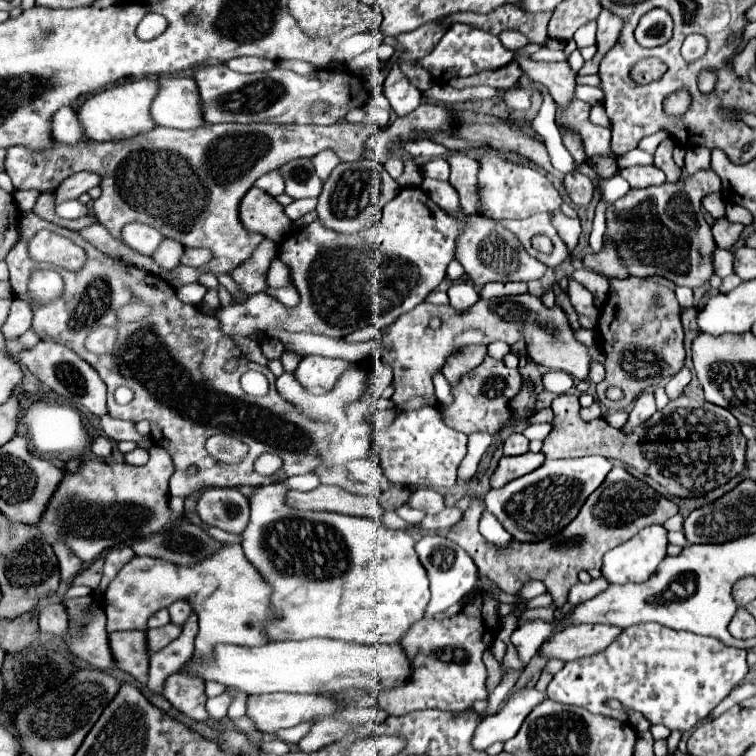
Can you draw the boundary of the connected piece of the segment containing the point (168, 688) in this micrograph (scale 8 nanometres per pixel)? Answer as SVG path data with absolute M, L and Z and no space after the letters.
M186 672L172 674L164 684L164 698L182 714L186 714L192 720L206 722L210 716L206 714L206 692L204 682L200 678L194 678Z

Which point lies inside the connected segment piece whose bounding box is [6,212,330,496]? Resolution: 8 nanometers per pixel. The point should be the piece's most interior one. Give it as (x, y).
(174, 361)

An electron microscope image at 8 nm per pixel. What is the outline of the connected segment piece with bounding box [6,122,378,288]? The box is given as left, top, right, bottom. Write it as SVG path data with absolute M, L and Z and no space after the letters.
M212 124L194 130L174 130L174 128L160 128L148 130L146 134L136 134L134 138L124 138L118 142L94 142L84 140L78 144L62 144L52 140L52 146L46 150L30 150L28 146L10 146L6 150L6 174L12 178L16 190L38 190L52 194L68 176L90 170L100 174L100 198L94 200L92 208L98 222L110 232L112 238L121 240L121 230L128 222L142 222L154 226L164 236L178 240L186 248L208 248L212 250L214 258L202 268L179 265L171 271L169 283L174 288L196 282L202 270L212 274L216 272L230 272L246 258L254 254L260 246L264 236L256 232L244 230L238 220L238 204L242 196L250 190L250 186L258 180L258 176L284 166L296 158L312 158L320 150L334 150L342 162L354 162L364 158L366 142L378 128L364 126L364 124L332 124L332 126L300 126L300 124Z

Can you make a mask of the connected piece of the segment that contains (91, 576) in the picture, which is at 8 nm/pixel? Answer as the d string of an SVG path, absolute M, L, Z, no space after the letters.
M96 558L86 570L82 570L82 572L74 578L74 584L90 586L92 590L96 590L98 584L100 584L100 578L102 578L102 566L104 566L104 558Z

